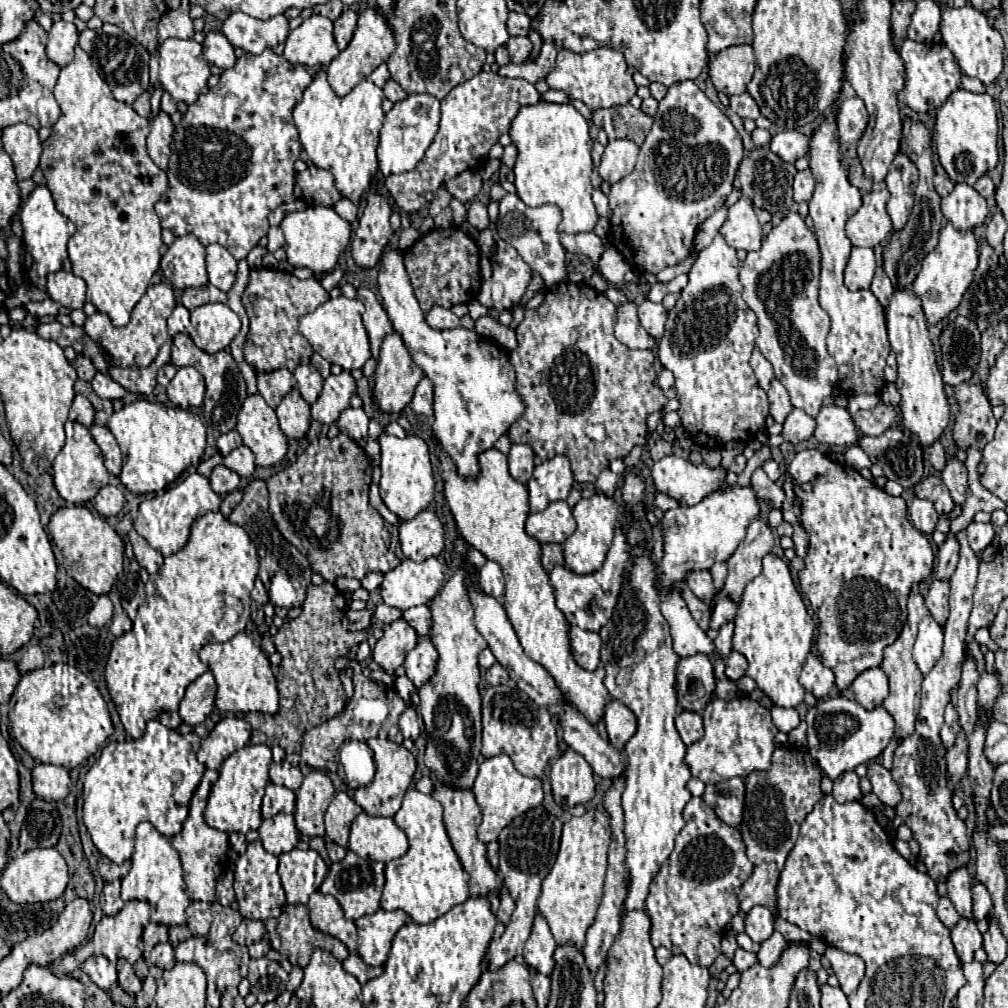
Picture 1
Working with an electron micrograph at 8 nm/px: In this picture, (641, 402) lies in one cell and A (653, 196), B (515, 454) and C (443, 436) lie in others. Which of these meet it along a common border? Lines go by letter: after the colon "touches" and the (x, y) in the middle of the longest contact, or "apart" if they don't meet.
A: apart
B: touches (526, 444)
C: touches (516, 391)

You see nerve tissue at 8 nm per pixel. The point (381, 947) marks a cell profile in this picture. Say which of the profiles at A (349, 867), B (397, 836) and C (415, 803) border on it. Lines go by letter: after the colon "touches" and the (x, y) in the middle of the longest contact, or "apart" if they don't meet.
A: touches (368, 914)
B: apart
C: touches (397, 908)

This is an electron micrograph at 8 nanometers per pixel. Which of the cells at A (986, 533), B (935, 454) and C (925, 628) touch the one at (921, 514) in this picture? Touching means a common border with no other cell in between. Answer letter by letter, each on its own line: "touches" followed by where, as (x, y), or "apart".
A: apart
B: apart
C: apart

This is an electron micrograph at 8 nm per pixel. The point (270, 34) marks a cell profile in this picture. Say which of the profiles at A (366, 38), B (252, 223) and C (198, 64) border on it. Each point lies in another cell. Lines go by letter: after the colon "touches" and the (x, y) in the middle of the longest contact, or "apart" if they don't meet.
A: apart
B: touches (259, 53)
C: apart

